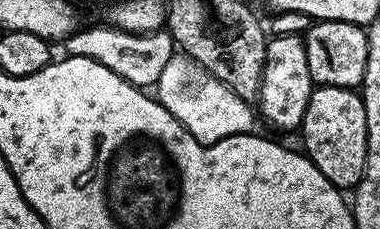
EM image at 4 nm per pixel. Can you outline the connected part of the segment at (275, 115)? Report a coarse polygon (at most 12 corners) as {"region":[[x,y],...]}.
{"region":[[273,35],[256,99],[261,120],[297,131],[315,85],[305,37]]}

